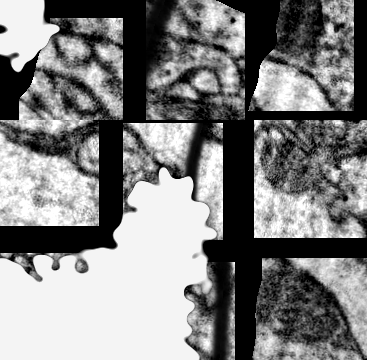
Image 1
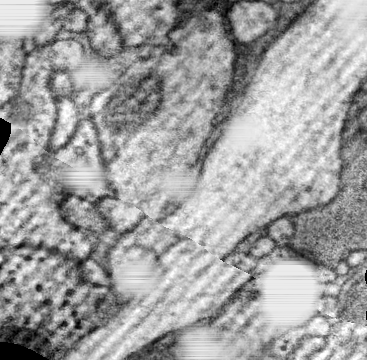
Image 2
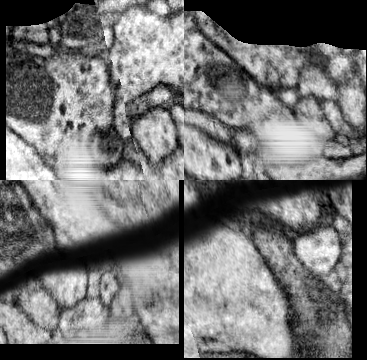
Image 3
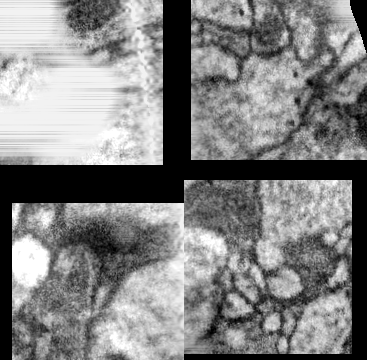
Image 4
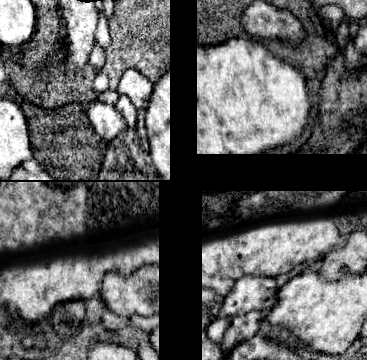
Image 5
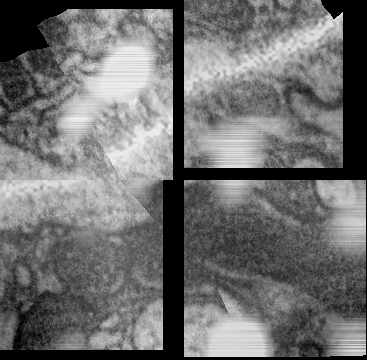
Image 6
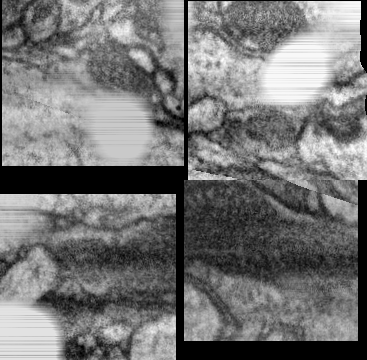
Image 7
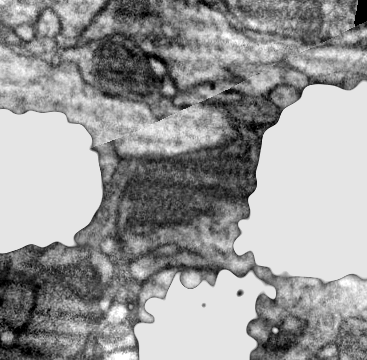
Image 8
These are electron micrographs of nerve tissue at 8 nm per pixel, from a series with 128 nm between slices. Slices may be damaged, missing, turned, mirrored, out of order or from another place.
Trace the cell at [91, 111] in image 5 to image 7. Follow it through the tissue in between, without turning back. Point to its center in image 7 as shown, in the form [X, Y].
[115, 334]

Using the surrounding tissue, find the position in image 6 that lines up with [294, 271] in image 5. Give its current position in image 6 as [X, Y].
[207, 113]

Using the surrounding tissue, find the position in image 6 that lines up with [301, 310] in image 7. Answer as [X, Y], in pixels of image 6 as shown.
[307, 291]

